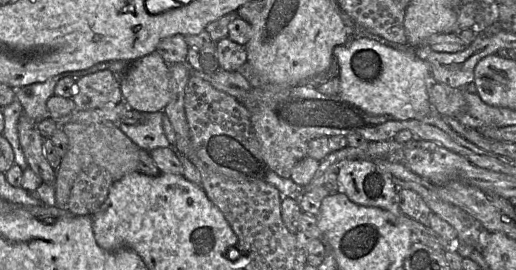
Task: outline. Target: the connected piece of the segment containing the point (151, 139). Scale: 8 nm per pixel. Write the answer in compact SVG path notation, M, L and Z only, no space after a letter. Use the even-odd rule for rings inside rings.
M152 112L145 115L141 124L128 125L121 121L114 124L140 149L150 152L156 148L171 146L167 140L163 127L163 112Z

